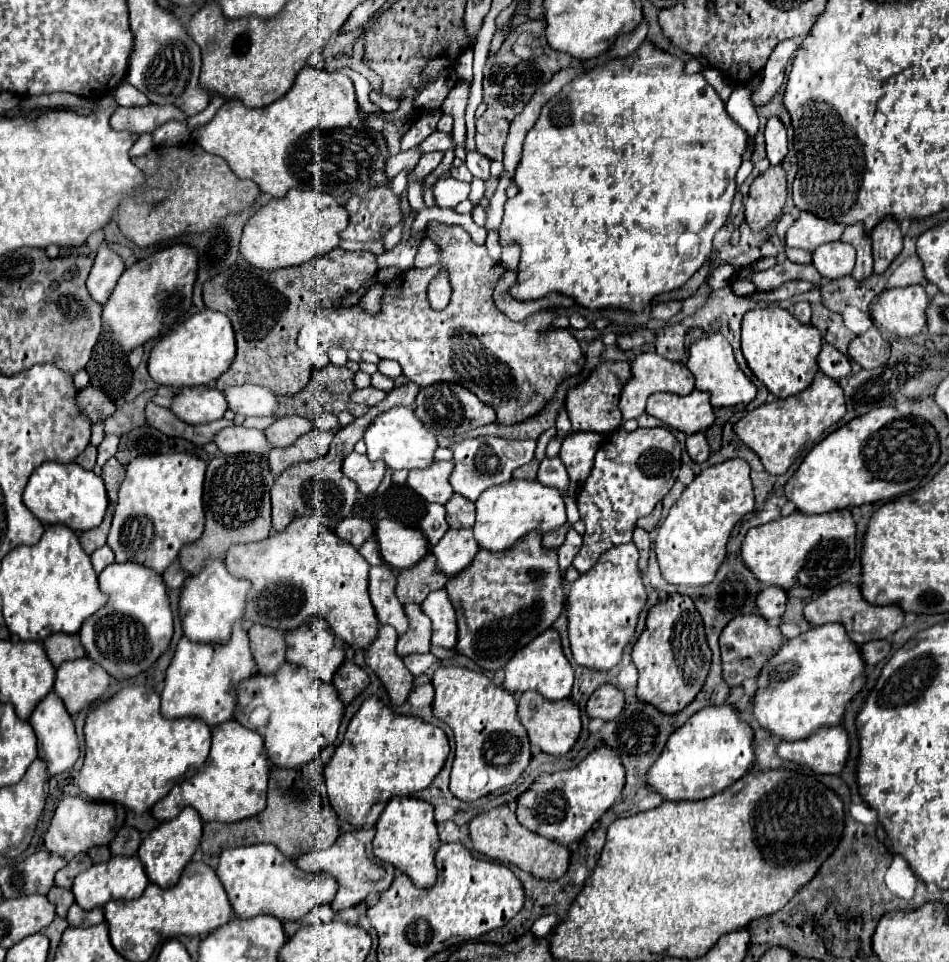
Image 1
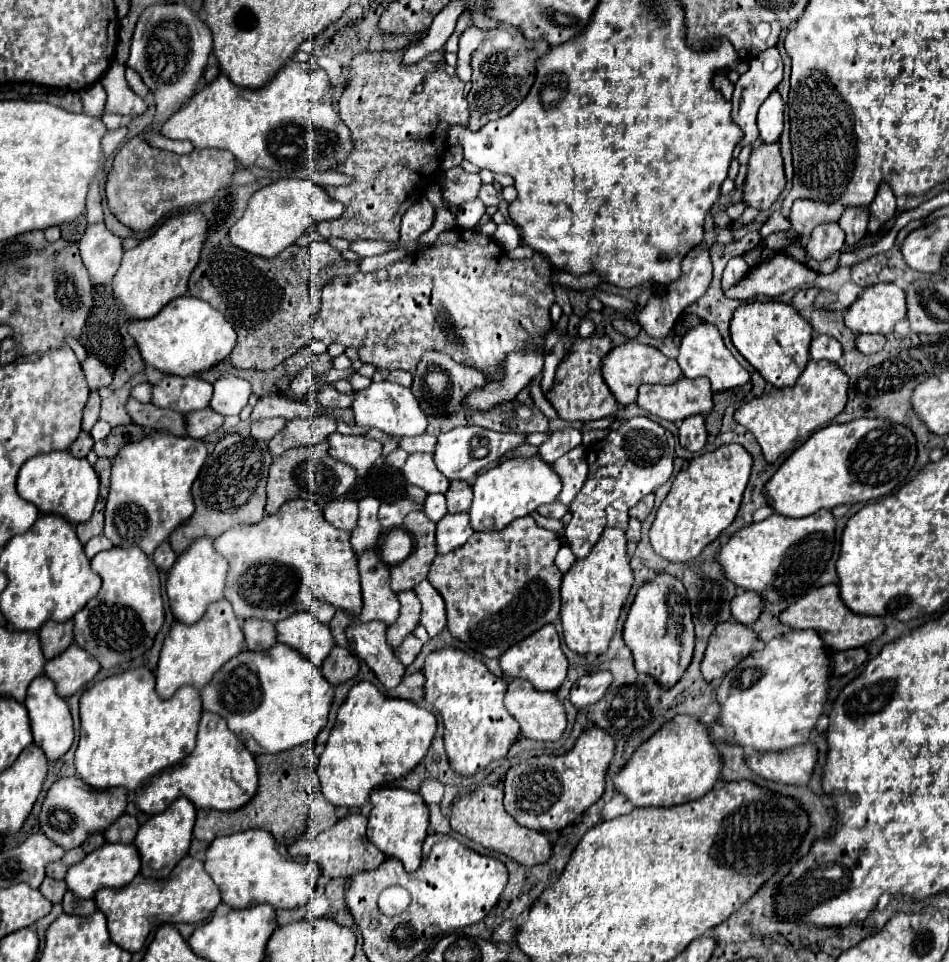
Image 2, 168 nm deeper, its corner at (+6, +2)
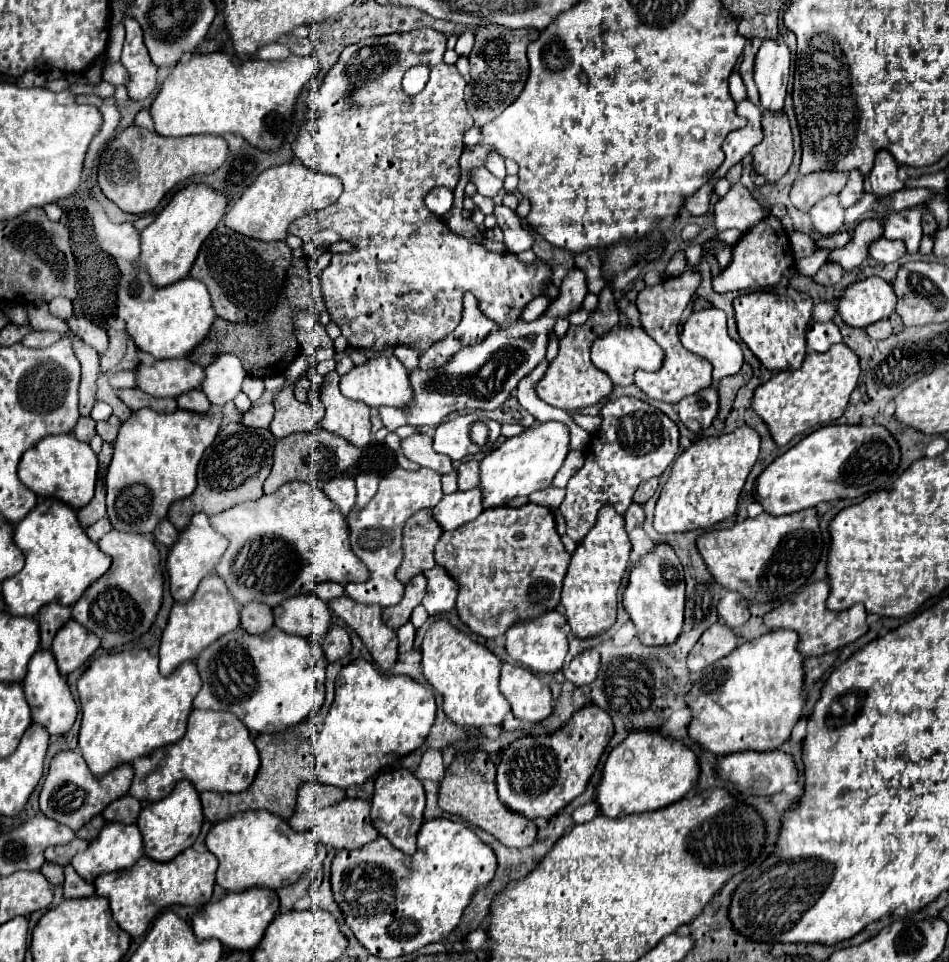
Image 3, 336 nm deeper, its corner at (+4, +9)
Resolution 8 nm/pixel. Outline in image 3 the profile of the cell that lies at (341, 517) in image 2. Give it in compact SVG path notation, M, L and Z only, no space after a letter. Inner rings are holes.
M336 476L332 480L328 480L324 484L324 492L326 496L340 506L342 514L346 516L350 512L350 508L354 506L356 500L356 486L354 486L354 478L350 476Z

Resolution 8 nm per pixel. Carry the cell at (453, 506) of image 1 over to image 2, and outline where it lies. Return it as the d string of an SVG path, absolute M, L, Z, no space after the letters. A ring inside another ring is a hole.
M452 481L450 489L446 491L448 513L466 513L472 505L472 489L464 485L464 481Z

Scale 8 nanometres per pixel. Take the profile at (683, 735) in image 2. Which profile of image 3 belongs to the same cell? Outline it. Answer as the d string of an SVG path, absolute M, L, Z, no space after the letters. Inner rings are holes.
M638 730L608 754L602 770L602 780L596 788L596 804L600 808L600 814L608 818L652 812L680 800L694 788L696 780L698 760L690 748L656 732Z

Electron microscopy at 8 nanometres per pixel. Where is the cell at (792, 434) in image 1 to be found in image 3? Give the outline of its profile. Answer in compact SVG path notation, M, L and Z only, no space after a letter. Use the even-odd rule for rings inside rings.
M834 344L828 352L808 352L798 370L782 370L758 386L752 398L752 410L768 424L778 446L788 444L796 434L838 420L858 384L858 356L846 344Z

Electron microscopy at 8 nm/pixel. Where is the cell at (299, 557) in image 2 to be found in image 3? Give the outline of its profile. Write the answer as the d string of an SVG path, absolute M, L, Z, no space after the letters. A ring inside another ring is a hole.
M286 482L274 494L240 502L210 516L210 524L230 542L216 566L216 574L222 574L228 592L242 606L248 602L278 606L294 594L312 592L320 582L332 580L344 586L368 578L368 570L350 552L346 518L310 482Z

